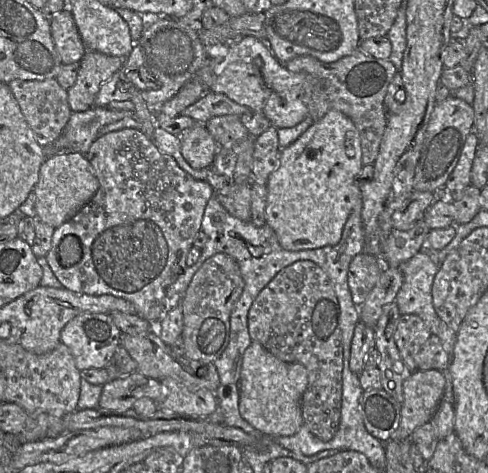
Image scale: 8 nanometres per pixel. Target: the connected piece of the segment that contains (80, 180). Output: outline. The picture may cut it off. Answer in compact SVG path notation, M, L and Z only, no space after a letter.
M57 153L48 157L40 168L34 188L37 219L54 228L59 227L92 199L98 187L99 181L83 153Z

